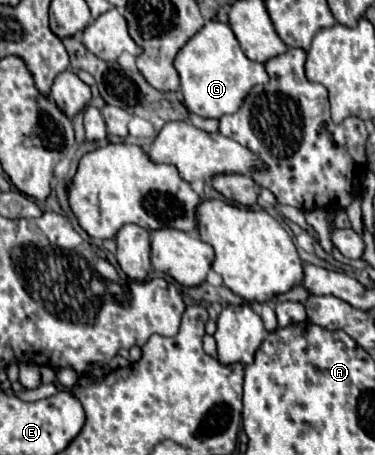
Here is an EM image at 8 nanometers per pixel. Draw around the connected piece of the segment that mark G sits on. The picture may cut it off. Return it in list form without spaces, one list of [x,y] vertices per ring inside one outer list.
[[[218,20],[206,22],[204,28],[182,46],[182,50],[176,54],[174,68],[180,76],[184,106],[200,118],[220,118],[224,114],[234,114],[252,86],[268,82],[264,64],[248,60],[232,28]]]

